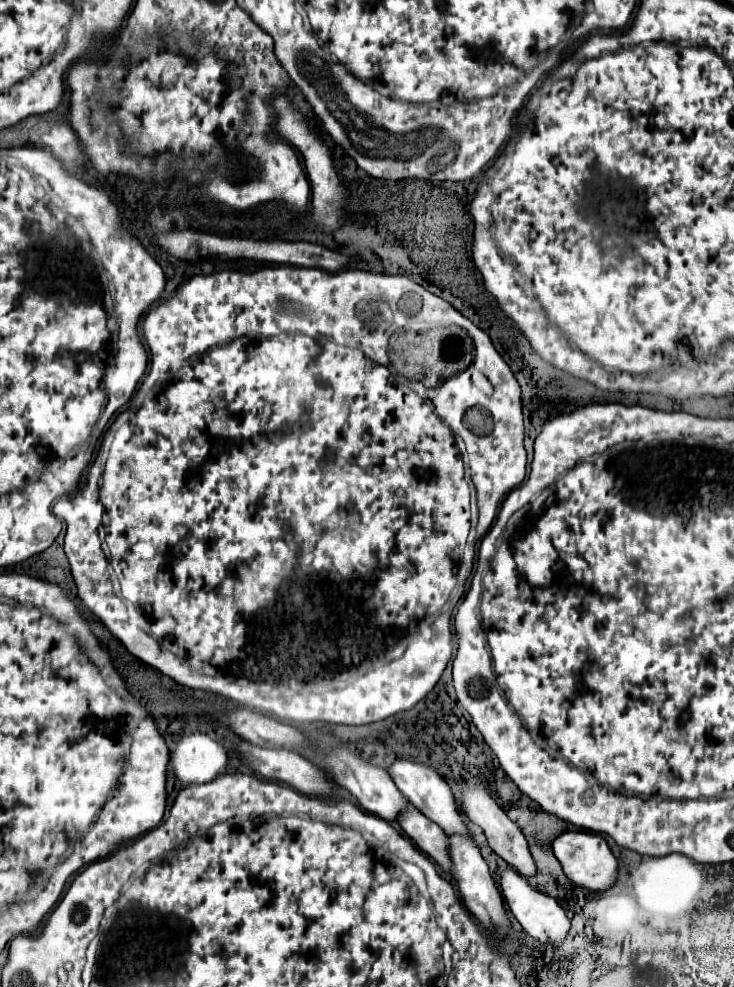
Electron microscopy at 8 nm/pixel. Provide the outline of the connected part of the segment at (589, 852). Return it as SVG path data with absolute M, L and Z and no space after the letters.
M565 831L553 841L553 853L559 859L567 879L577 883L577 885L583 885L583 887L593 889L593 891L605 891L617 879L617 859L611 853L607 841L597 833Z

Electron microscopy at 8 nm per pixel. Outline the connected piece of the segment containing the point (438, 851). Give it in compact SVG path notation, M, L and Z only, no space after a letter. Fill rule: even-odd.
M407 803L397 819L403 833L447 871L447 835L443 833L443 829L439 829L439 825L427 819L411 803Z

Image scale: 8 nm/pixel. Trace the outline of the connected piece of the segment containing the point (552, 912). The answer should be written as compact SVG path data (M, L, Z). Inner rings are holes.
M505 867L505 869L499 873L499 877L501 877L501 881L499 881L499 885L501 885L501 895L503 895L505 903L509 905L513 917L521 923L523 931L525 931L527 935L535 937L535 939L541 941L541 943L559 945L559 943L565 939L565 935L569 933L569 927L571 927L571 923L569 923L565 911L559 907L559 903L557 903L553 897L549 897L549 895L541 893L539 889L535 889L535 887L529 883L529 879L523 877L521 873L517 873L513 867Z

